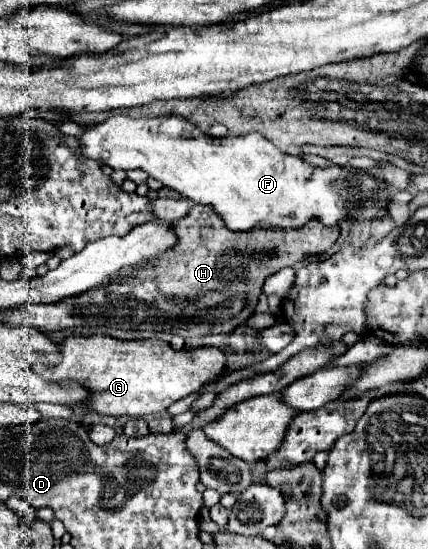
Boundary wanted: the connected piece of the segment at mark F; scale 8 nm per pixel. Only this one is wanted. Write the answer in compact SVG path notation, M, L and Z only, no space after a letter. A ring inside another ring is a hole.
M113 115L103 123L83 127L83 137L79 137L79 151L105 163L113 169L143 169L149 177L161 181L165 187L175 189L179 195L193 199L201 205L211 205L223 217L225 225L233 231L247 231L253 227L301 227L311 217L321 219L325 225L335 225L341 219L377 219L383 215L381 207L387 205L387 189L381 189L369 175L353 175L345 167L319 169L305 163L299 157L281 153L271 141L259 133L249 133L245 137L211 137L205 135L197 125L181 115L165 115L157 119L131 119L123 115Z

